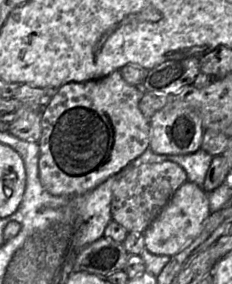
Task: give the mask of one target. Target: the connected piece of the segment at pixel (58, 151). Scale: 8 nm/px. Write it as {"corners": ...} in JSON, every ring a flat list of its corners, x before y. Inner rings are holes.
{"corners":[[119,70,100,78,69,82,59,87,50,102,41,110,39,179,44,189,55,196,84,194,120,173,148,149,150,121,139,108,141,97,141,87,127,83]]}

